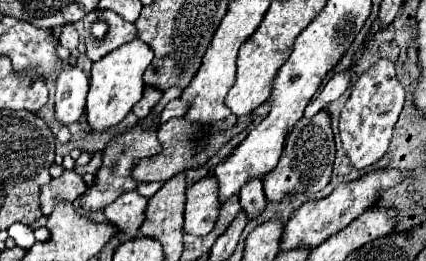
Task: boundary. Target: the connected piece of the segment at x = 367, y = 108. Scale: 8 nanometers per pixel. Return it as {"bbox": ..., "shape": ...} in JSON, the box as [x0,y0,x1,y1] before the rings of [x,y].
{"bbox":[338,59,404,169],"shape":[[[380,59],[360,75],[360,79],[352,85],[350,97],[340,113],[340,123],[338,123],[340,139],[352,167],[366,169],[386,155],[402,105],[404,105],[404,87],[398,83],[396,69],[390,59]]]}

